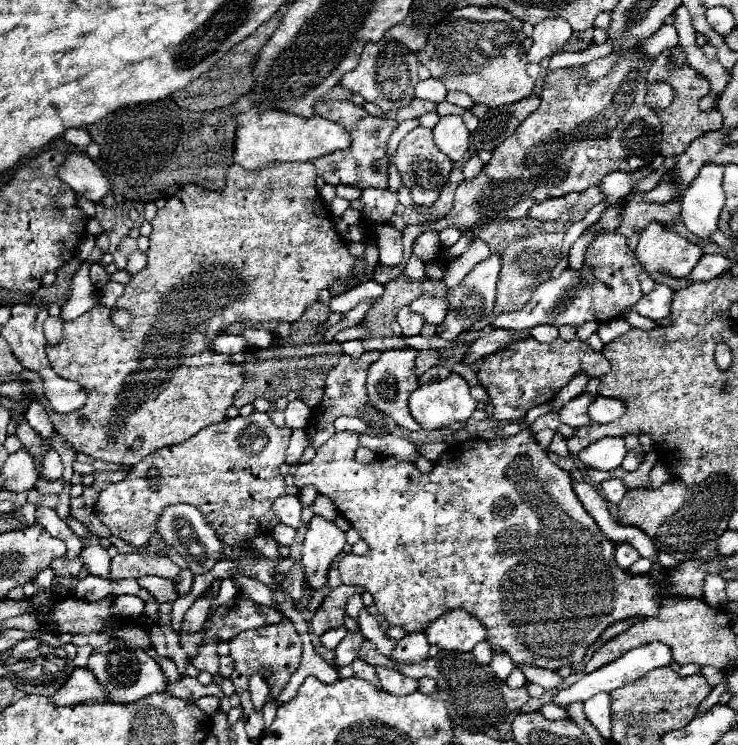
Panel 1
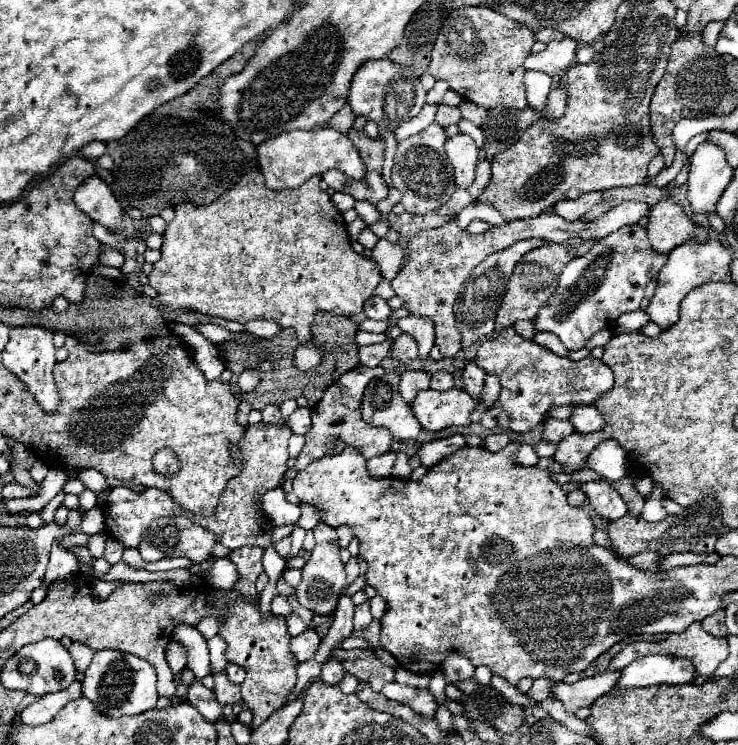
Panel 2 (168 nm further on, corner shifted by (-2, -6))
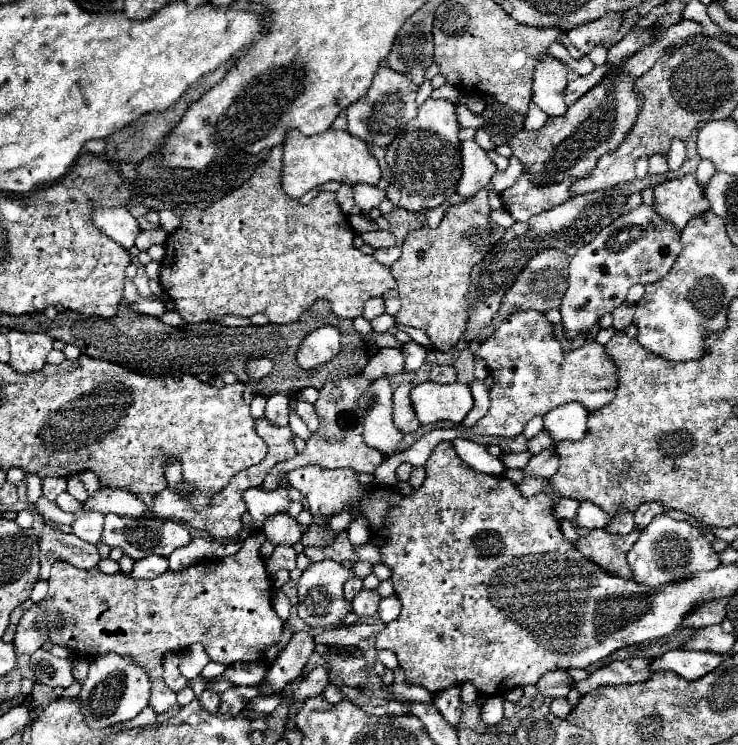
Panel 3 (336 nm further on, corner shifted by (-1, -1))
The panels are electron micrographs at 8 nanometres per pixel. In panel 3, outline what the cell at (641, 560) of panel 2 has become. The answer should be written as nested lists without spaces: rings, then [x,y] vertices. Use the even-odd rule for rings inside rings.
[[[658,515],[648,527],[642,529],[638,541],[628,551],[628,565],[632,569],[634,581],[660,587],[690,577],[694,571],[714,569],[720,565],[720,561],[710,541],[696,527],[686,521],[674,521],[668,515]]]

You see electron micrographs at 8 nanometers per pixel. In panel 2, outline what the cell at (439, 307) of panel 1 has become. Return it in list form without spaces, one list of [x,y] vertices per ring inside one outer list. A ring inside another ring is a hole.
[[[401,318],[397,326],[415,338],[417,348],[419,348],[419,360],[429,358],[429,352],[435,344],[435,330],[431,330],[431,322],[423,322],[423,318]]]

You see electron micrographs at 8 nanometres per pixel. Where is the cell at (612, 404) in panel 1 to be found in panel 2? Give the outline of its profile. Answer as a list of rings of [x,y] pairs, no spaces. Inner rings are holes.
[[[575,406],[569,416],[569,422],[579,434],[597,432],[603,428],[603,416],[597,412],[595,406]]]

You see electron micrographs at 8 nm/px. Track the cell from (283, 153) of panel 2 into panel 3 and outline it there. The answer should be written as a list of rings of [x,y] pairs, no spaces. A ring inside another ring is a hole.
[[[288,129],[282,149],[284,149],[282,189],[294,199],[300,199],[312,187],[318,187],[332,179],[340,183],[368,183],[368,185],[376,185],[380,179],[378,161],[370,155],[366,143],[350,135],[348,131],[328,129],[318,135],[306,137],[298,129]]]

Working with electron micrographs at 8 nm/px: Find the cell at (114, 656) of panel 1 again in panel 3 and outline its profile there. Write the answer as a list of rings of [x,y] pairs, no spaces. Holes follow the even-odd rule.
[[[104,653],[90,661],[88,677],[82,683],[82,711],[86,723],[94,729],[104,729],[108,725],[118,725],[134,719],[150,699],[150,675],[130,661],[130,657],[122,657],[118,653]]]

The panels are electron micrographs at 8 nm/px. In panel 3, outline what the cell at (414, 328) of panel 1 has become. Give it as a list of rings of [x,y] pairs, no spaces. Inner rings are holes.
[[[380,349],[374,357],[370,357],[370,363],[362,371],[362,375],[370,381],[386,375],[396,375],[404,371],[404,353],[402,349]]]

